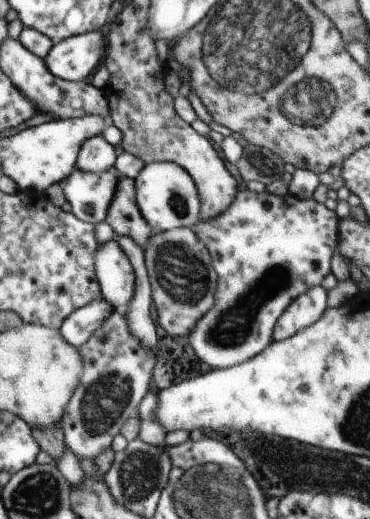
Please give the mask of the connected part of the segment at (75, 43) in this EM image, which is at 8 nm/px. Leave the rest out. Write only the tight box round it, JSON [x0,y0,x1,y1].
[43,31,106,81]

